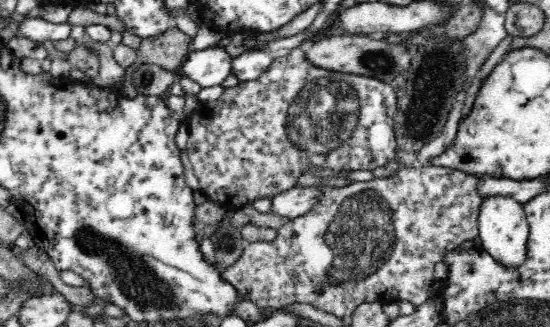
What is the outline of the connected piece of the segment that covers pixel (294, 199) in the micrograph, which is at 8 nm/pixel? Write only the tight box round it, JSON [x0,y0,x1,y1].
[268,187,319,218]

